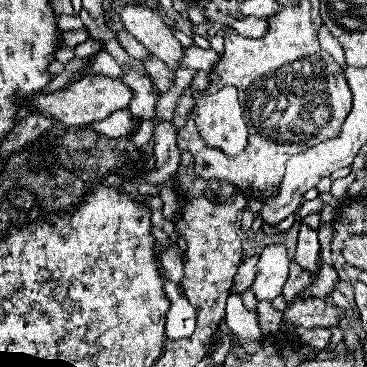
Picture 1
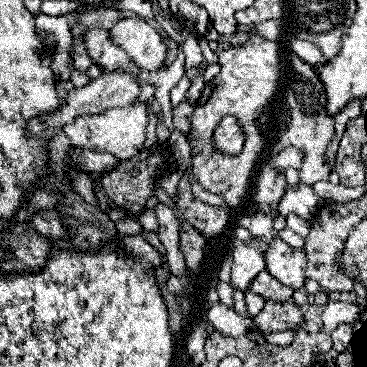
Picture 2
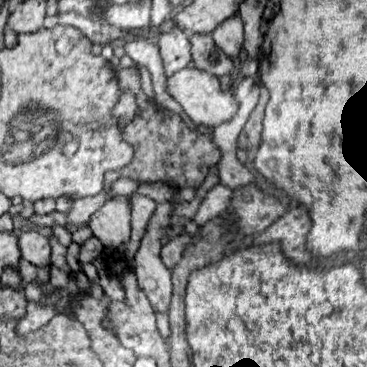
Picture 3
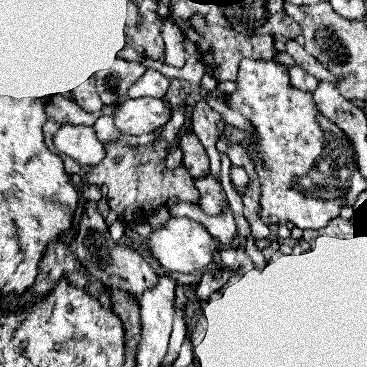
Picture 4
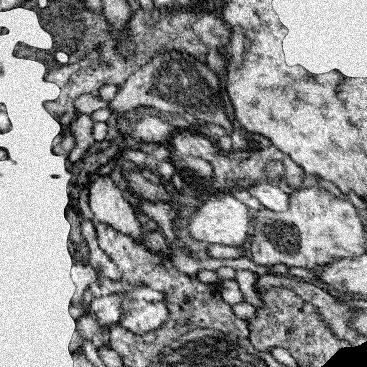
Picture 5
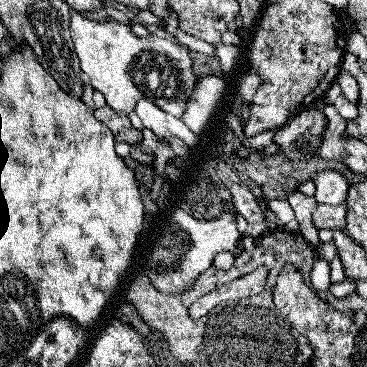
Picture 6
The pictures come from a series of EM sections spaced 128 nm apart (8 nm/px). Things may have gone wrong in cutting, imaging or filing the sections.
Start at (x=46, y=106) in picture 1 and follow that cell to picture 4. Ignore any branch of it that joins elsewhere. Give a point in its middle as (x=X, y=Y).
(x=141, y=116)

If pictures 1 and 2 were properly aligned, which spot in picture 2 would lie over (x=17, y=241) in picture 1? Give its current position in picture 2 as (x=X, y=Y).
(x=28, y=265)

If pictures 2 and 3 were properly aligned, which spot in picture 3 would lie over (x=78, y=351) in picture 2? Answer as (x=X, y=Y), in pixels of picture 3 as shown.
(x=263, y=326)

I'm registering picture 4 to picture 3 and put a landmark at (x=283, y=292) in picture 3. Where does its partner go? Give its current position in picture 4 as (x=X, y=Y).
(x=26, y=324)

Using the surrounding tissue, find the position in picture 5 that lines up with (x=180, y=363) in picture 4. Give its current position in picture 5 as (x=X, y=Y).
(x=83, y=37)

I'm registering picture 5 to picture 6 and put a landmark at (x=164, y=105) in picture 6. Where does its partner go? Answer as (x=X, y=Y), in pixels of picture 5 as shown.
(x=255, y=208)

